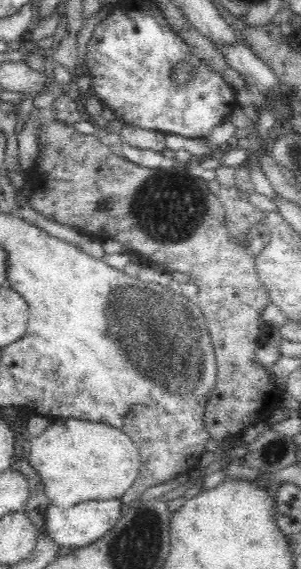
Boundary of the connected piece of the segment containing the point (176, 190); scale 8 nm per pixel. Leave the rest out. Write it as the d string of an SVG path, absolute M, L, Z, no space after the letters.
M53 120L38 128L37 145L39 153L35 173L39 175L41 183L35 187L34 196L29 199L30 207L46 219L77 229L90 240L119 241L124 251L137 252L144 265L161 263L171 273L169 288L172 292L179 291L182 283L191 282L197 286L195 299L205 317L217 370L213 389L208 391L203 409L203 422L210 437L220 442L229 435L235 435L241 427L251 426L260 417L267 416L270 410L267 404L273 386L271 372L259 363L255 352L259 346L268 342L272 329L259 318L260 311L269 303L269 296L257 280L255 257L271 239L269 227L263 222L255 223L249 227L243 239L236 239L227 233L226 211L219 199L209 192L205 180L201 181L189 172L187 191L185 171L173 169L171 181L171 169L151 169L120 158L111 152L110 146L99 142L96 134L80 135L73 126Z

